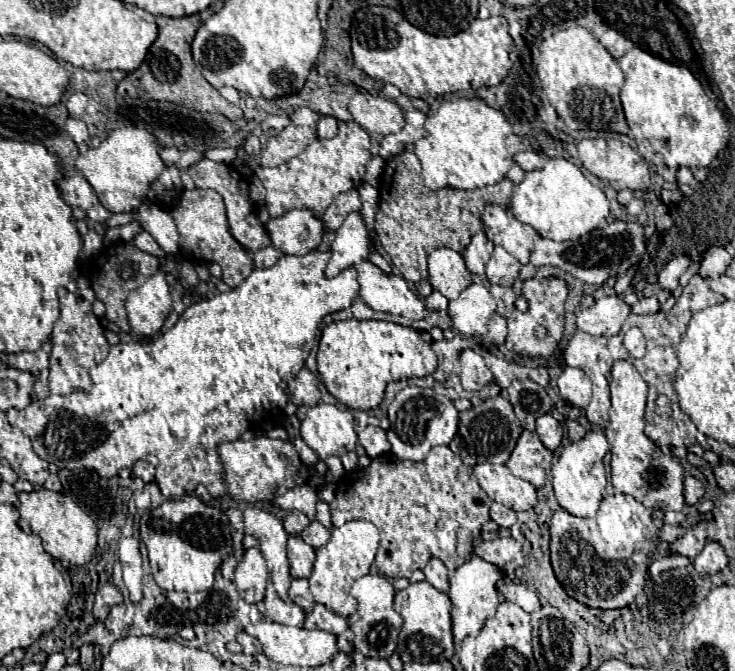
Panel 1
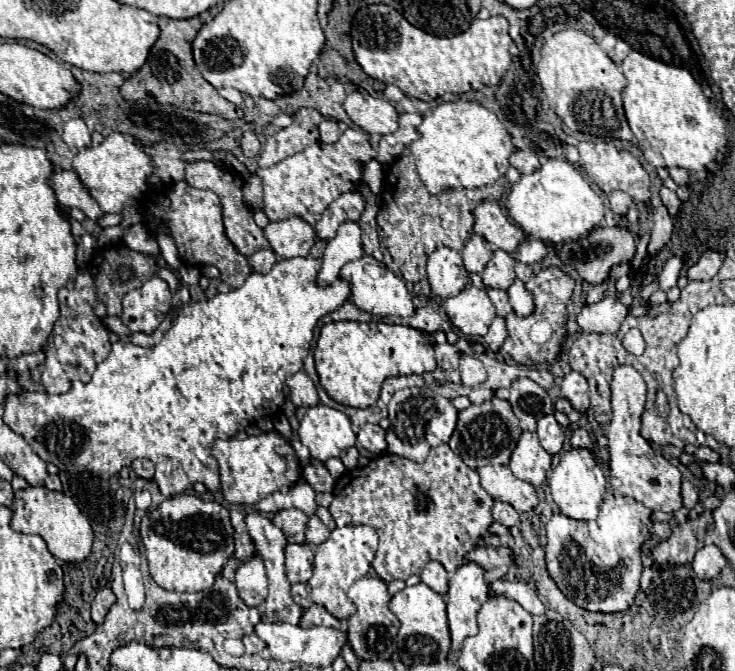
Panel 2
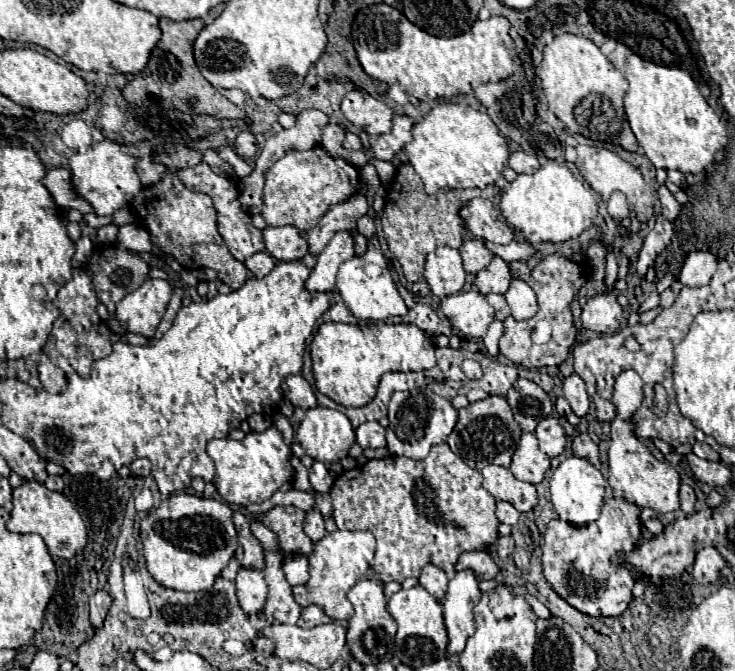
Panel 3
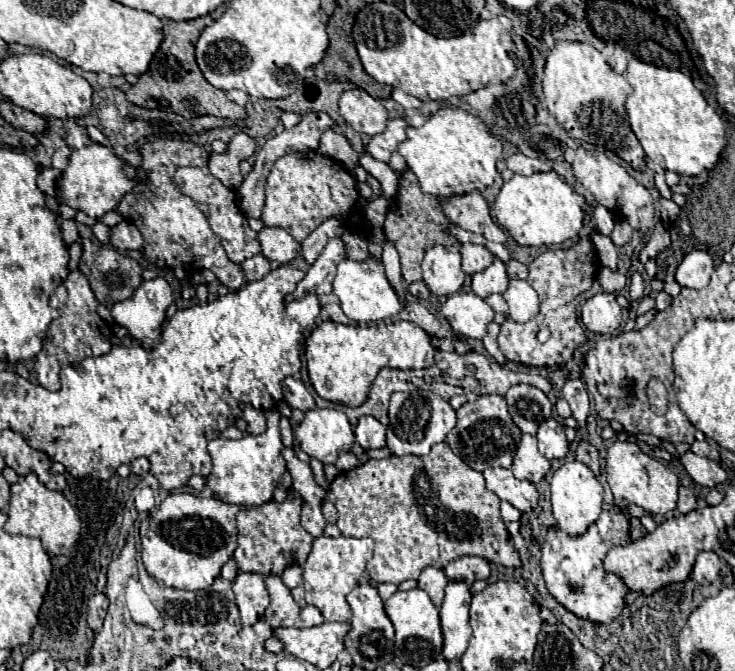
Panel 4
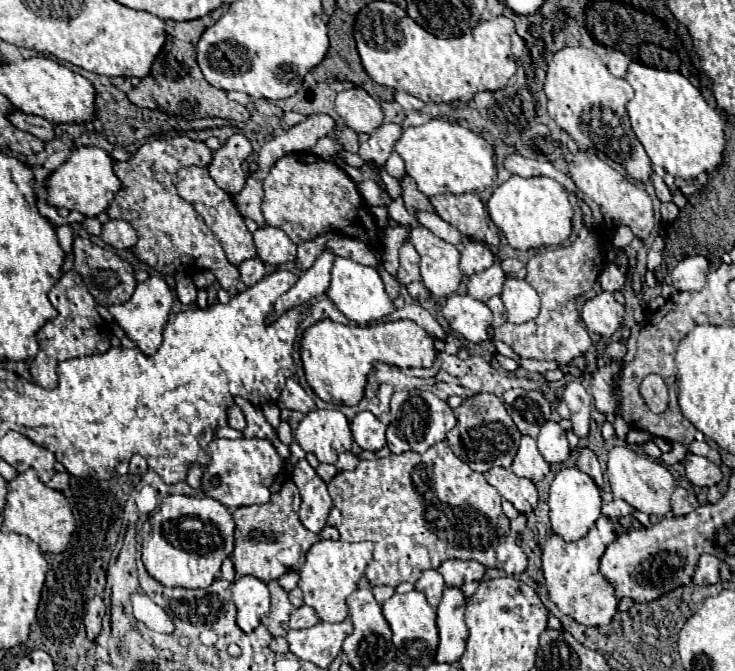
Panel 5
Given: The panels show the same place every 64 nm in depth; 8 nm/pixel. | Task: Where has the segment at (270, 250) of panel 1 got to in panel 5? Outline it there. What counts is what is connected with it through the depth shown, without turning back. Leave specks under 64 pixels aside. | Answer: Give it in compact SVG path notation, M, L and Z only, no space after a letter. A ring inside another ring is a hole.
M250 258L246 262L242 262L238 266L240 272L240 280L244 282L244 286L252 286L256 282L260 282L264 278L264 262L260 258Z

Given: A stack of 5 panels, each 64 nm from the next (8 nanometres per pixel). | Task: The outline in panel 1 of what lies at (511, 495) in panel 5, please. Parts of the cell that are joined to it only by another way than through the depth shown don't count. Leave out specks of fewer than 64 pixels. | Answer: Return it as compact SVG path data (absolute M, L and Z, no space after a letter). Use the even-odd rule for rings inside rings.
M478 464L472 470L480 482L480 488L494 502L500 502L516 512L532 510L538 504L536 488L530 482L516 478L504 464Z

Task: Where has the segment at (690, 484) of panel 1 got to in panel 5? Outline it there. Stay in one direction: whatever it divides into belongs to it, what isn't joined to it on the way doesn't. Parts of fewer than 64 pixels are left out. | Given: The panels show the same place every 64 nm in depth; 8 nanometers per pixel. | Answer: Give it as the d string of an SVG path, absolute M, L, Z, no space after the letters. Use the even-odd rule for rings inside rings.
M676 486L672 492L672 512L676 516L684 516L696 508L698 508L698 500L696 500L694 492L688 492L682 486Z

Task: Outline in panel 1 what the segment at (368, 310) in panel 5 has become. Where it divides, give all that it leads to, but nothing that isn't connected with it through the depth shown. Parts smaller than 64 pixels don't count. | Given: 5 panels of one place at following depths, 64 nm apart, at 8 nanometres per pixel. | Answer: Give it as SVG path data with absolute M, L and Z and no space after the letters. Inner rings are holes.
M362 260L352 266L358 274L360 298L374 312L398 314L410 320L420 320L426 316L424 300L418 298L398 274L384 274L370 260Z

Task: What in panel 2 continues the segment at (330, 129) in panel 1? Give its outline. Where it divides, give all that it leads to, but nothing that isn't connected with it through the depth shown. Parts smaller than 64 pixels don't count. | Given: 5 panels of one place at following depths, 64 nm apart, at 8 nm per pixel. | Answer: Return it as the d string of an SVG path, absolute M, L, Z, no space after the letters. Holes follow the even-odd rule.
M324 120L324 122L320 124L320 140L322 140L324 144L334 144L334 142L340 138L340 134L342 134L342 130L338 128L336 122Z

